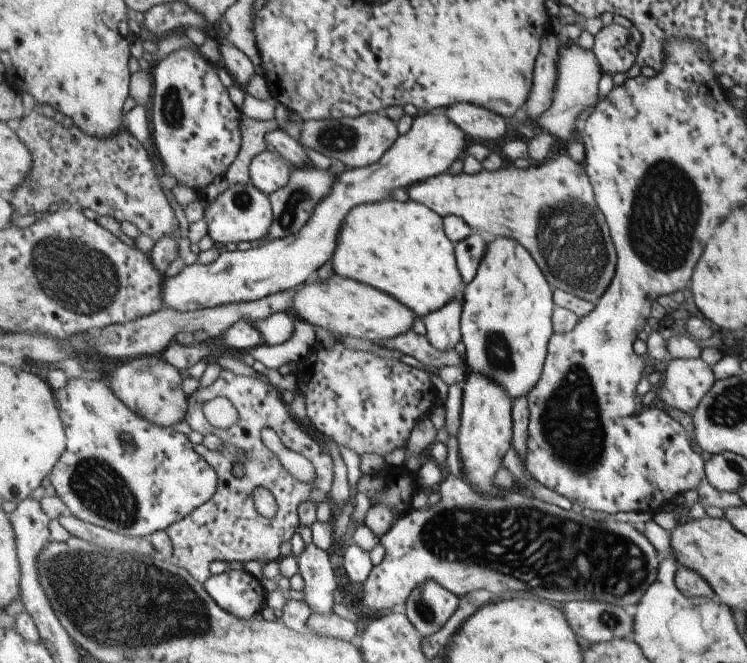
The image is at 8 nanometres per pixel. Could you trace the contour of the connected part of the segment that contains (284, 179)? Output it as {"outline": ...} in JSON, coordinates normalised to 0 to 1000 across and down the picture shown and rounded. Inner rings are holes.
{"outline":[[[353,223],[335,247],[337,276],[357,296],[382,284],[390,268],[390,259],[391,249],[360,223]]]}

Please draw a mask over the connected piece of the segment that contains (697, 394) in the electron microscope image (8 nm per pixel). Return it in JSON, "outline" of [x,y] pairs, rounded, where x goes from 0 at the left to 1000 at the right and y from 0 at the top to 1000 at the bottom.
{"outline":[[[894,538],[889,543],[889,552],[888,581],[873,599],[912,621],[928,621],[938,599],[957,576],[952,552],[936,538],[925,541]]]}

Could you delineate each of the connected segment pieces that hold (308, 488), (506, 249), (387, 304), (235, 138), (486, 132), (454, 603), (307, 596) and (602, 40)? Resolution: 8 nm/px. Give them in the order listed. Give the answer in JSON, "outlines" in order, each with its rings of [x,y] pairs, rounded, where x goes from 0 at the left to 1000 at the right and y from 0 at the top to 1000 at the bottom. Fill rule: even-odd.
{"outlines":[[[[301,567],[292,570],[280,582],[264,588],[253,603],[250,637],[256,646],[269,656],[286,655],[299,664],[296,679],[282,679],[277,673],[261,671],[266,685],[292,712],[292,741],[280,757],[266,763],[250,781],[230,790],[222,801],[233,817],[230,846],[242,857],[249,857],[269,881],[274,881],[285,866],[280,864],[280,851],[288,845],[296,848],[332,848],[347,845],[359,849],[372,846],[378,840],[378,821],[390,814],[392,801],[402,793],[402,765],[408,757],[438,757],[446,724],[448,724],[448,694],[443,682],[424,661],[419,661],[406,640],[392,630],[323,630],[323,637],[307,649],[285,643],[274,621],[272,609],[288,603],[301,582]],[[353,646],[363,646],[376,662],[378,668],[414,691],[424,712],[424,727],[408,730],[398,724],[349,664]],[[360,736],[373,760],[373,772],[364,783],[355,781],[344,772],[341,763],[341,739]]],[[[673,356],[655,359],[652,380],[631,428],[620,436],[617,452],[620,474],[617,495],[622,543],[627,560],[647,561],[673,582],[684,597],[708,596],[727,567],[728,551],[734,535],[738,510],[744,502],[740,474],[744,463],[742,434],[727,416],[727,407],[719,401],[711,380],[689,359]]],[[[446,415],[440,422],[420,418],[415,425],[402,431],[392,452],[390,472],[446,504],[486,510],[497,517],[545,504],[552,498],[553,484],[564,483],[550,465],[537,459],[527,446],[501,431],[454,415]]],[[[242,72],[217,86],[206,104],[202,166],[203,207],[221,264],[232,265],[238,278],[258,284],[268,293],[289,265],[303,267],[323,229],[323,169],[312,157],[301,127],[293,121],[288,97],[270,84],[268,77],[256,72]]],[[[628,155],[606,157],[593,167],[597,167],[598,175],[631,208],[660,214],[668,208],[676,211],[679,199],[685,199],[685,183],[647,160]]],[[[574,875],[550,893],[539,920],[565,961],[577,959],[612,923],[614,903],[616,899],[598,890],[593,881]]],[[[420,817],[411,821],[399,839],[400,864],[407,873],[407,905],[416,914],[418,926],[443,926],[448,914],[448,890],[452,890],[451,869],[440,839],[442,834],[427,827]]],[[[823,35],[810,39],[802,51],[795,53],[793,69],[807,109],[827,119],[850,100],[854,72],[855,65],[845,54],[842,44]]]]}

